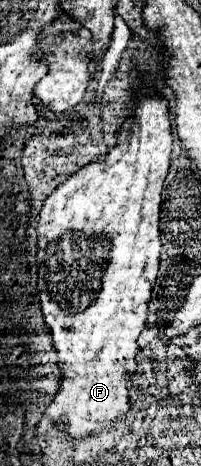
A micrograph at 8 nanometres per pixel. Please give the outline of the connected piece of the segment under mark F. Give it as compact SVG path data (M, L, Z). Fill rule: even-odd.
M140 82L140 86L136 88L136 108L134 108L134 118L126 118L120 132L118 132L118 140L114 144L114 148L106 154L106 156L98 156L92 164L86 164L84 168L80 168L78 172L74 172L64 184L60 184L46 200L44 206L40 210L40 220L38 220L38 286L44 290L44 298L40 298L42 304L42 312L44 312L44 320L46 326L54 338L54 348L58 350L58 366L62 372L62 384L58 394L54 396L52 404L46 408L36 434L46 434L54 424L64 422L68 428L68 436L72 438L82 438L88 434L94 434L102 428L106 428L112 420L116 420L118 416L128 412L128 378L130 374L136 370L136 354L138 354L138 336L142 332L142 328L146 326L146 310L148 310L148 302L152 296L152 288L158 276L158 264L160 264L160 204L162 204L162 186L168 174L168 166L170 166L170 154L172 154L172 122L170 122L170 106L168 100L158 96L146 82Z

